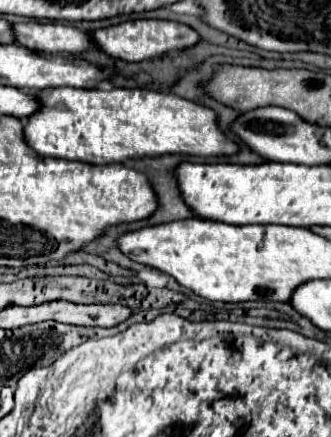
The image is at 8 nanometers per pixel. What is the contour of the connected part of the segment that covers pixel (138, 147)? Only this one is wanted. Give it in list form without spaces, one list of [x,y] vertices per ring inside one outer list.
[[[54,88],[40,90],[38,112],[24,124],[24,142],[42,156],[80,160],[90,164],[126,162],[142,156],[234,154],[238,146],[216,124],[216,112],[184,100],[144,88]]]

